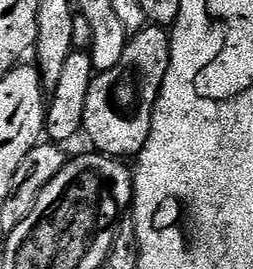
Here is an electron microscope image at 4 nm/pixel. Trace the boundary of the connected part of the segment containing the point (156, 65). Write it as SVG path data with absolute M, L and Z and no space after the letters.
M148 25L134 32L125 45L125 53L121 53L121 61L113 65L113 69L100 71L89 85L89 97L85 97L85 117L82 134L92 143L94 150L100 155L112 157L137 157L149 141L151 122L155 112L155 102L159 96L161 85L165 81L165 73L171 60L171 36L158 25Z

